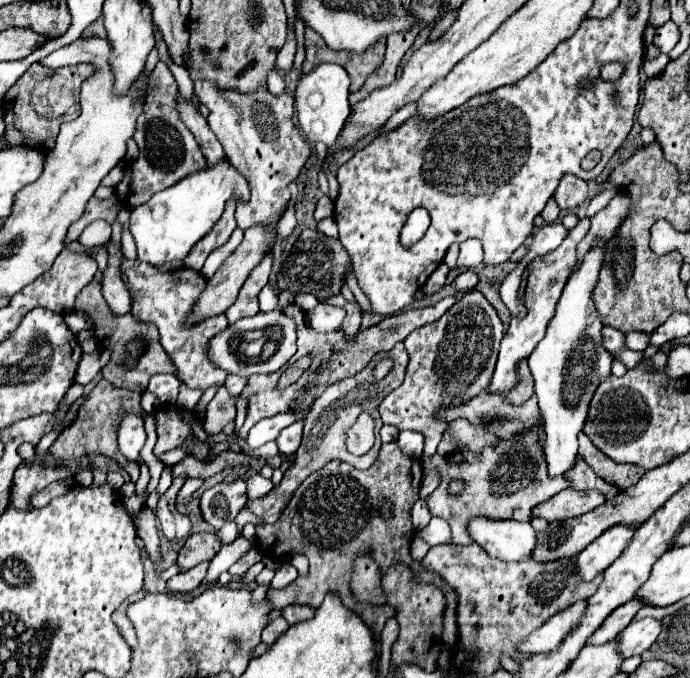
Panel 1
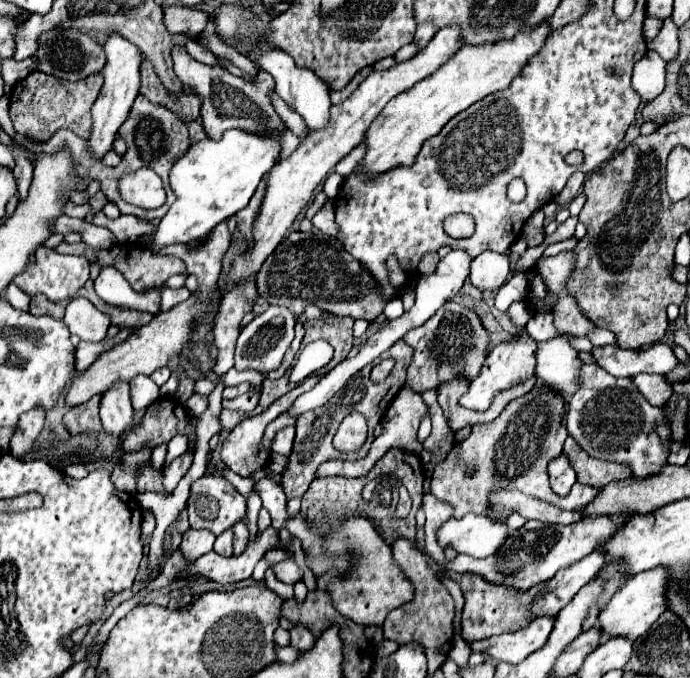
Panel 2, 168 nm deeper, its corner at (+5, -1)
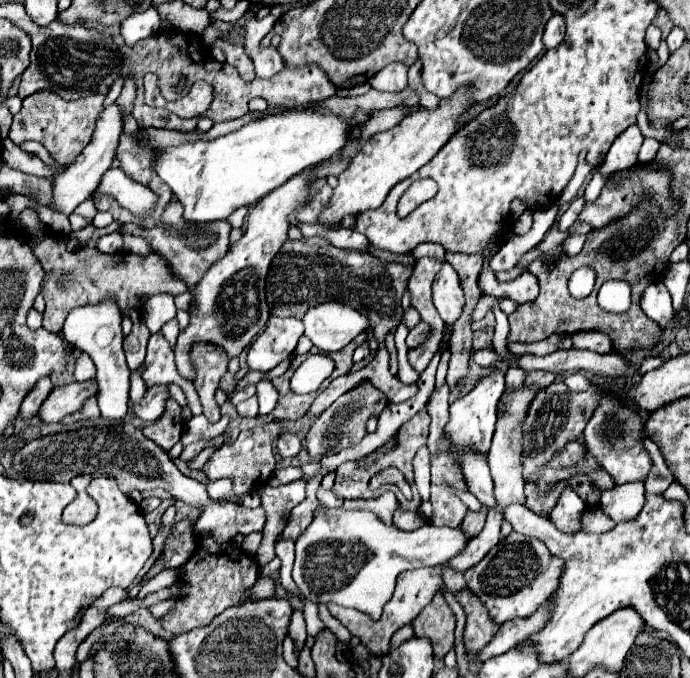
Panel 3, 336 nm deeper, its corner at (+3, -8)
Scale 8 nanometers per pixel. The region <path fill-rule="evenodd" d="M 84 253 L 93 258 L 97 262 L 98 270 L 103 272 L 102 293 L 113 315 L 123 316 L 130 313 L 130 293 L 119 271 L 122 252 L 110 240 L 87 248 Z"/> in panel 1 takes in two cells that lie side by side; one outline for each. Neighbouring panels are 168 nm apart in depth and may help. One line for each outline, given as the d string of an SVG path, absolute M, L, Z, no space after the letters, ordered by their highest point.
M113 241L106 242L109 250L108 271L103 273L102 293L109 309L114 316L123 316L130 313L130 293L125 286L119 262L122 259L122 252L114 245Z
M106 243L87 248L84 253L97 262L99 271L103 273L108 271L109 250L106 248Z

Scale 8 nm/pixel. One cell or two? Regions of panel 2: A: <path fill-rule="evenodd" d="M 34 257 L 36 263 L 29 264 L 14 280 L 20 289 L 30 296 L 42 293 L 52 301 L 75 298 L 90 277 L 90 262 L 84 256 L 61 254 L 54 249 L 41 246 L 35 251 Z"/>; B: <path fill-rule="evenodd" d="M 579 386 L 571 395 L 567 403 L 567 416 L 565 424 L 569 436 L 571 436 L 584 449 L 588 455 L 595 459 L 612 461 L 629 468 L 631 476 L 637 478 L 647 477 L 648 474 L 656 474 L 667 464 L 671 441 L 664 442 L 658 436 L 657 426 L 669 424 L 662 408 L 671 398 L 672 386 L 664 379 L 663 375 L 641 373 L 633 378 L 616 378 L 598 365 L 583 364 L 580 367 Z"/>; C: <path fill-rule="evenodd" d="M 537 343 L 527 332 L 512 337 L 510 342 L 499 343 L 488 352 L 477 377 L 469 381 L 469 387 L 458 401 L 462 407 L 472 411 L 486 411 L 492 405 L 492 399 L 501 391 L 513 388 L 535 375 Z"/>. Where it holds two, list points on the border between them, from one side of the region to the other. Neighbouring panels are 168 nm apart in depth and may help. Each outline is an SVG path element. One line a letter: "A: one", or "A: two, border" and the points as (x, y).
A: one
B: two, border (635, 379), (637, 390), (650, 403), (661, 408)
C: one

